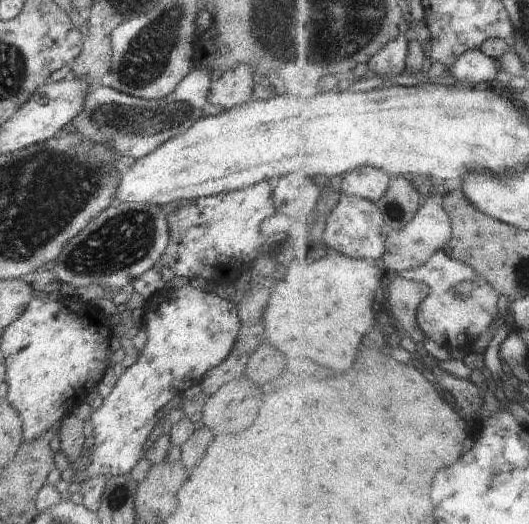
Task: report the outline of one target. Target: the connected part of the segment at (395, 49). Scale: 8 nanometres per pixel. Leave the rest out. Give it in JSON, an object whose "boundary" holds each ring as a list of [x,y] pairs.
{"boundary":[[[402,34],[390,45],[383,47],[369,64],[375,71],[373,75],[379,77],[390,77],[407,71],[407,57],[409,57],[409,39]]]}

